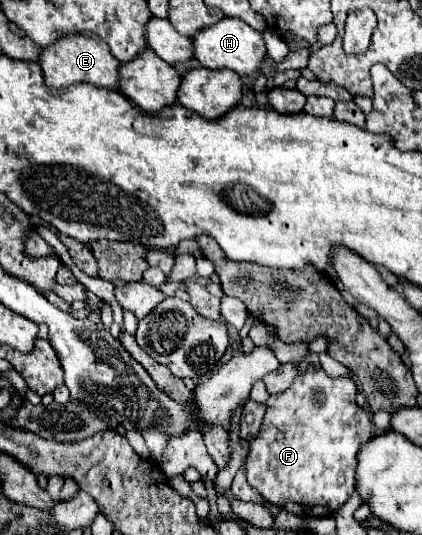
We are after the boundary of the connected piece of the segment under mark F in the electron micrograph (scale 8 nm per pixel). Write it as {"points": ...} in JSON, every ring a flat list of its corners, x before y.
{"points":[[313,365,309,367,309,371,303,375,297,375,295,377,295,383,283,391,283,393,277,393,277,395,271,395,267,399,267,413,263,417,263,425,261,425,261,431,257,435,257,439,253,439,251,443,251,451,247,455,247,461,245,461,245,473,247,473,247,481,251,487,255,487,271,505,277,505,277,507,283,507,287,509,289,513,295,513,295,515,303,515,305,517,325,517,325,515,331,515,335,513,349,497,351,493,355,491,355,469,357,469,357,453,359,449,363,447,363,443,367,443,371,439,371,417,367,411,359,409,357,403,355,403,355,395,357,395,357,385,349,379,331,379,325,375,323,369,315,369]]}

